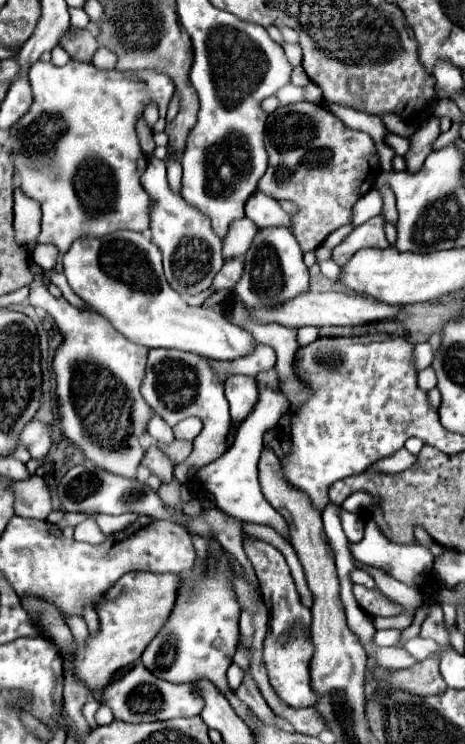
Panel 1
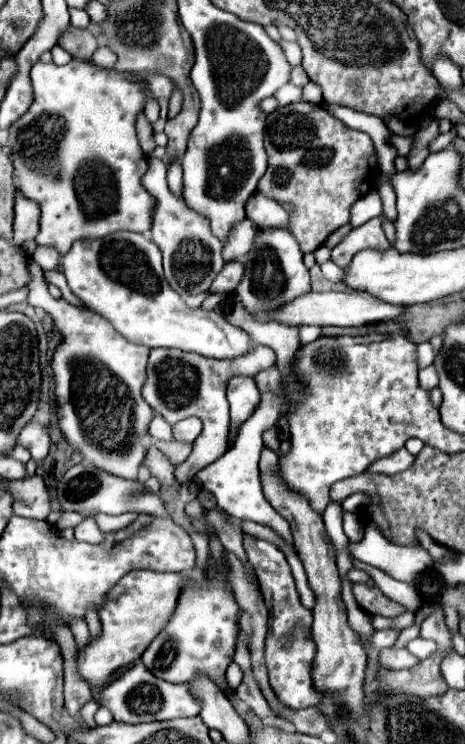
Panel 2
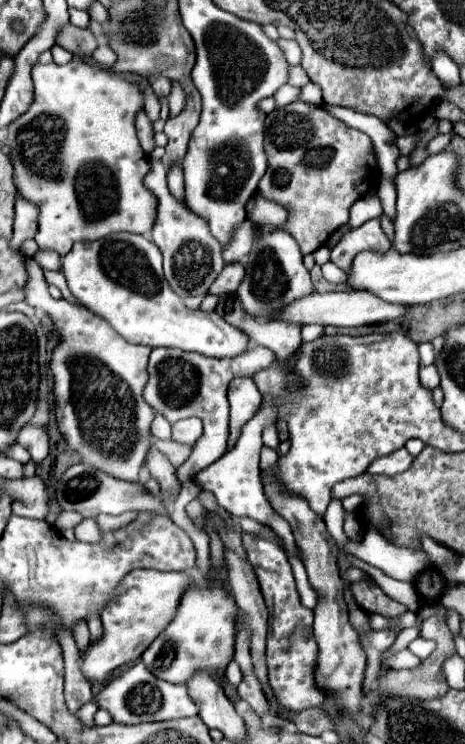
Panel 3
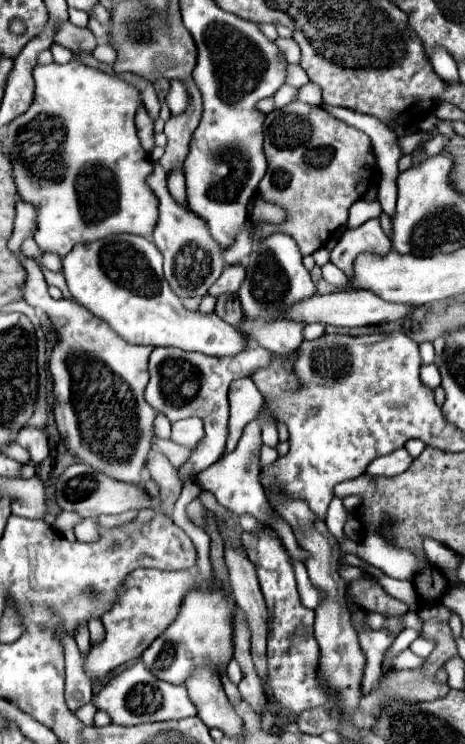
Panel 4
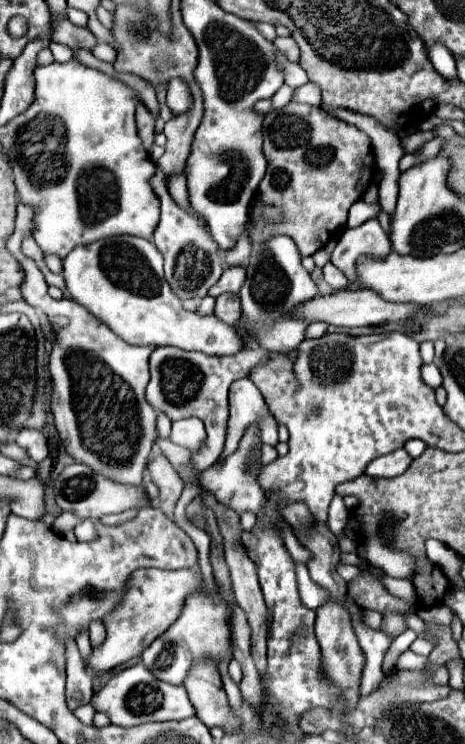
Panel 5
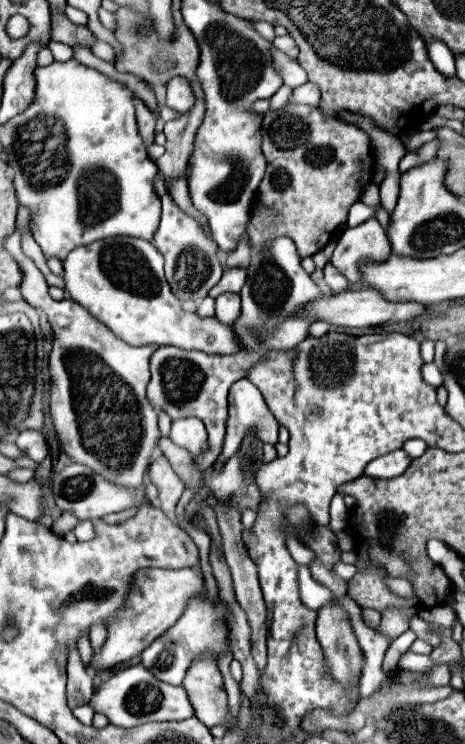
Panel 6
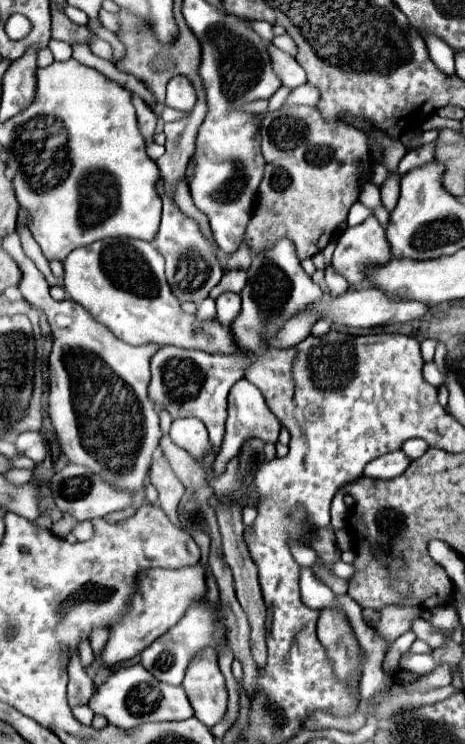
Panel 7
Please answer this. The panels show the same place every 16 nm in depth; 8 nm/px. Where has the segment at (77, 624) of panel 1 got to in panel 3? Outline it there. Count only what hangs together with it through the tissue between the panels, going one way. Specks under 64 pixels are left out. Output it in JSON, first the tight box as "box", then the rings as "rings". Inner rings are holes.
{"box":[74,624,90,654],"rings":[[[80,624],[80,628],[76,628],[74,632],[74,638],[76,638],[76,644],[80,648],[80,652],[84,654],[90,646],[90,634],[88,634],[88,626],[86,624]]]}

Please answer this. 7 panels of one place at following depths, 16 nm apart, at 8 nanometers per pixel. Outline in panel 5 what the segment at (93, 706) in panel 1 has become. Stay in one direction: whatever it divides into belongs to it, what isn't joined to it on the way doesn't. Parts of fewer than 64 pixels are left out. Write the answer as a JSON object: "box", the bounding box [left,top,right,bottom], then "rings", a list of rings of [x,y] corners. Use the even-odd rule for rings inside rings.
{"box":[74,704,94,726],"rings":[[[86,704],[86,706],[80,706],[80,708],[76,708],[74,710],[74,716],[82,722],[82,724],[88,724],[88,726],[92,726],[92,718],[94,718],[94,708],[90,706],[90,704]]]}

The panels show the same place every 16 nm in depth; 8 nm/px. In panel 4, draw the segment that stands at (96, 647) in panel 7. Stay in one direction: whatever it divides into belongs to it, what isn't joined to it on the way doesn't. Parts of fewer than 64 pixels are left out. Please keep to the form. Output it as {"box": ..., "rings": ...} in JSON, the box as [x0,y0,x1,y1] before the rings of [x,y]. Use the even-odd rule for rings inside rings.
{"box":[88,620,104,646],"rings":[[[90,620],[88,628],[90,628],[90,640],[92,640],[92,644],[96,646],[96,644],[104,638],[104,626],[102,626],[100,620]]]}

